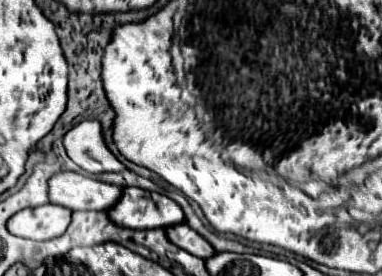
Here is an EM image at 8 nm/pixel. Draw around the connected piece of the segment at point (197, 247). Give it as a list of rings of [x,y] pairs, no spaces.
[[[178,224],[178,226],[174,226],[174,228],[166,228],[166,234],[168,234],[168,238],[170,238],[176,246],[184,248],[186,252],[190,252],[190,254],[194,254],[194,256],[198,256],[198,258],[202,258],[202,260],[208,260],[210,256],[216,254],[216,250],[208,244],[208,240],[204,240],[204,238],[202,238],[196,230],[192,230],[188,224]]]

